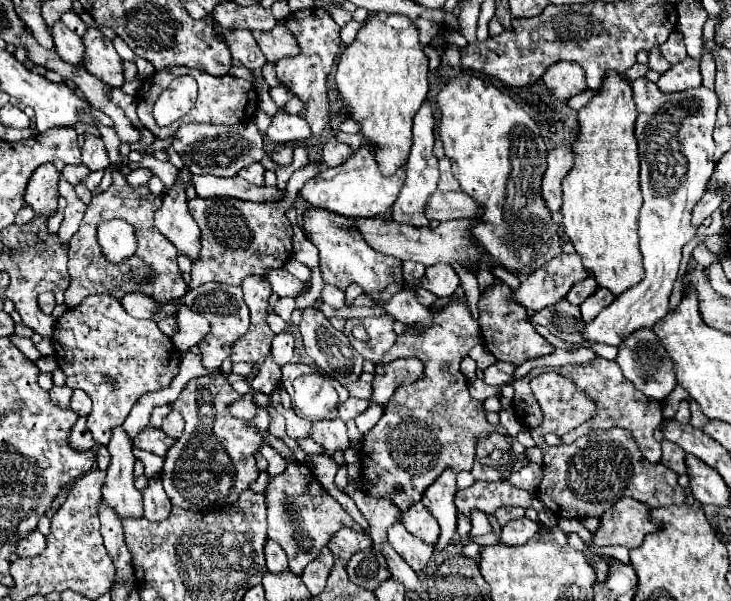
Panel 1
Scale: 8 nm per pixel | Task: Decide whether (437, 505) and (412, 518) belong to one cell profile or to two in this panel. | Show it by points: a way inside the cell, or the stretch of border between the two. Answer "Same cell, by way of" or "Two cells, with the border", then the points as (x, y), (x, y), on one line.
Two cells, with the border (421, 502), (440, 524), (440, 538), (434, 545)

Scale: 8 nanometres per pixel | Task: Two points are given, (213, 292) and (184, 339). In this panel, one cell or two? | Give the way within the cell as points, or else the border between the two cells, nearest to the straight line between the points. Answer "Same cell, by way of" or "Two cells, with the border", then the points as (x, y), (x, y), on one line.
Two cells, with the border (183, 306), (190, 307), (192, 311), (200, 313), (210, 322), (209, 332), (207, 332), (204, 338), (201, 338), (198, 345)

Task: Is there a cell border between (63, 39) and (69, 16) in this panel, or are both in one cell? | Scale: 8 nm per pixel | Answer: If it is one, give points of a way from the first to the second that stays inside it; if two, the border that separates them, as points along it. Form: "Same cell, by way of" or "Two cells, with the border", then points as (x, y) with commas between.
Two cells, with the border (60, 20), (64, 22), (68, 29), (71, 29), (82, 38)

